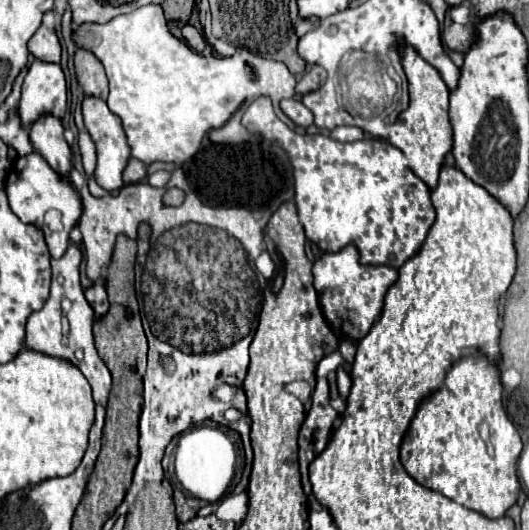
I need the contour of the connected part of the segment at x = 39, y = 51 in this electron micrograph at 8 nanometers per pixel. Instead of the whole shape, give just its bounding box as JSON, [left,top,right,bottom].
[29,24,61,62]

